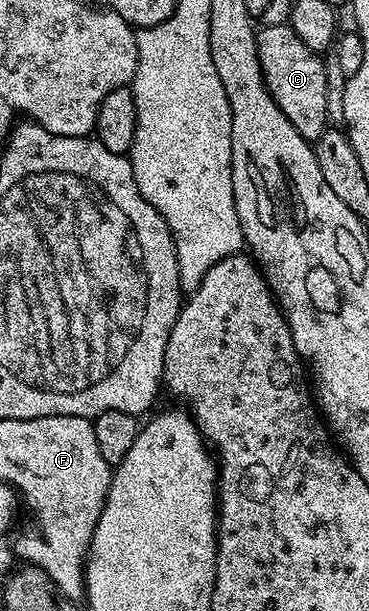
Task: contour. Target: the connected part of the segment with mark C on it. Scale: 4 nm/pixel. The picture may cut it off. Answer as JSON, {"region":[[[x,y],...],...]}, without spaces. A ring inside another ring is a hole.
{"region":[[[289,24],[276,27],[262,26],[257,31],[258,59],[266,87],[272,92],[280,112],[292,120],[292,128],[309,143],[315,142],[328,128],[326,109],[330,106],[330,90],[326,87],[326,66],[319,55],[308,48],[292,32]]]}

